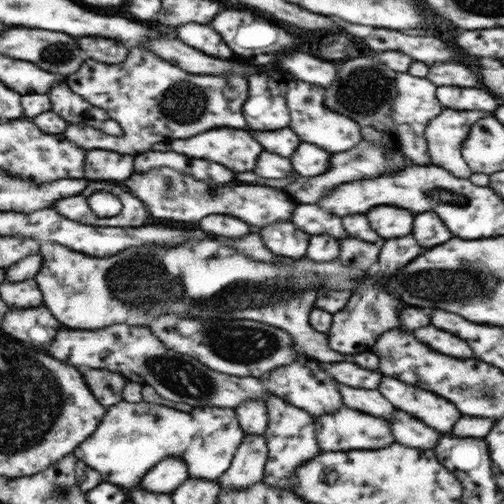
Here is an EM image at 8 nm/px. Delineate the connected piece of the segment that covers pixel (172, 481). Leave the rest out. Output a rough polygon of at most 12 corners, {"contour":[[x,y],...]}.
{"contour":[[164,458],[139,488],[172,495],[189,478],[180,458]]}

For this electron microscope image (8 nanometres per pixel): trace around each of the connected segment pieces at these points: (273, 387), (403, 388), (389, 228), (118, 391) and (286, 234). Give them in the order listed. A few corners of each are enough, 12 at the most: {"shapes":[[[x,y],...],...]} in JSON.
{"shapes":[[[306,364],[260,379],[270,394],[316,418],[344,406],[334,380]],[[384,376],[394,406],[451,434],[461,411],[446,398]],[[378,206],[366,214],[382,236],[412,232],[412,212]],[[82,369],[85,382],[102,405],[123,400],[128,382],[106,369]],[[290,222],[260,230],[266,248],[278,256],[302,258],[308,234]]]}

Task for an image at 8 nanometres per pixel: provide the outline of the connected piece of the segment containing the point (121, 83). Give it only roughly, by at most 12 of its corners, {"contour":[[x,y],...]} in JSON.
{"contour":[[132,48],[64,78],[119,137],[78,146],[142,154],[212,128],[246,128],[242,76],[200,76]]}

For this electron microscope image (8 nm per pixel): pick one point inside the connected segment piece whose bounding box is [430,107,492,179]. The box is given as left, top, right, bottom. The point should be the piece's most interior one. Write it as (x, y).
(447, 135)

